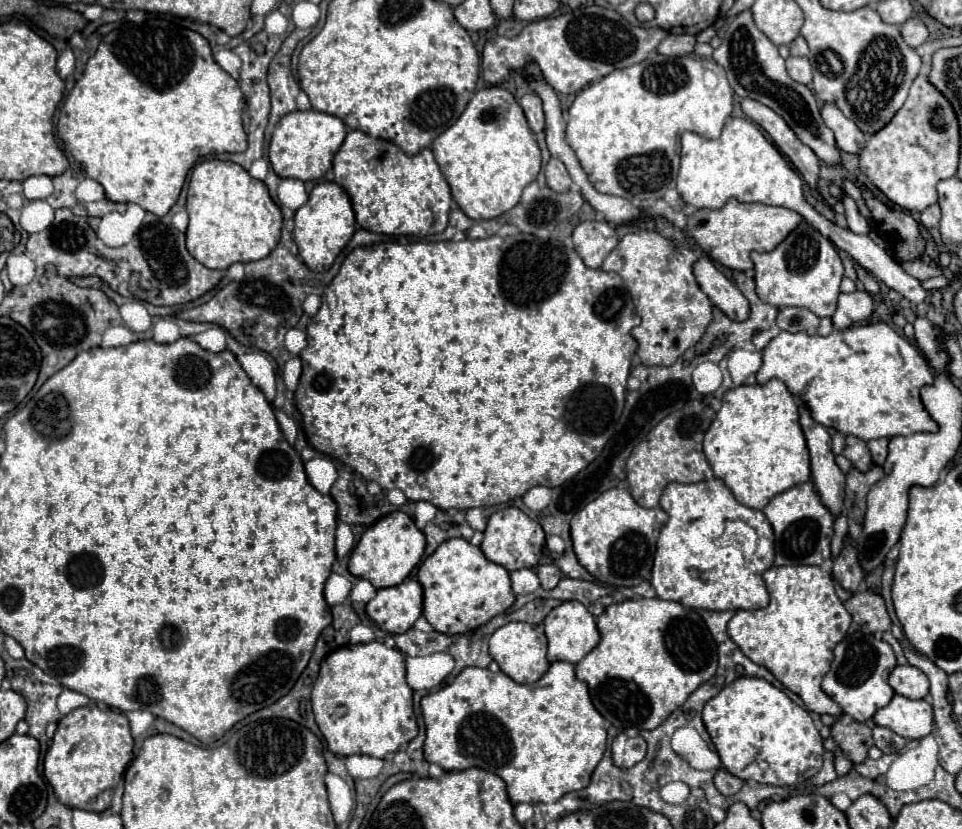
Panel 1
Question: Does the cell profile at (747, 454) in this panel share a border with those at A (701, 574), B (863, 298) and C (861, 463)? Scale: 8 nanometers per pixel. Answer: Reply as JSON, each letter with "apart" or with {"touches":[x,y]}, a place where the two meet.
{"A":{"touches":[734,495]},"B":"apart","C":"apart"}

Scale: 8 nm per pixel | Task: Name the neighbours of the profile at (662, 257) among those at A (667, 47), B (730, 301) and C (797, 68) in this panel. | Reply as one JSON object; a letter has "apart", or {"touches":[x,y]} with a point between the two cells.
{"A":"apart","B":{"touches":[698,283]},"C":"apart"}

